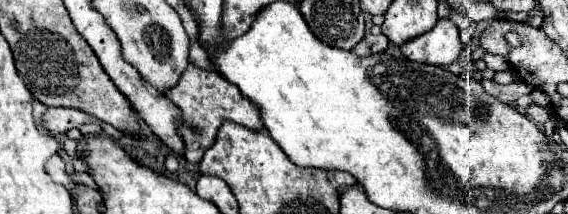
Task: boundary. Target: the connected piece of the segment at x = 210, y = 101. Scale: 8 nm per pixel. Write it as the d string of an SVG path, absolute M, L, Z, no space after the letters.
M194 64L186 68L178 86L168 90L166 96L182 110L182 116L184 116L182 126L192 128L192 130L178 130L186 142L186 162L188 164L198 164L202 160L202 154L214 144L218 128L226 120L246 126L248 130L264 130L262 118L258 118L258 106L254 106L254 102L244 98L242 92L234 84L230 84L226 78L222 78L220 74L198 70Z

